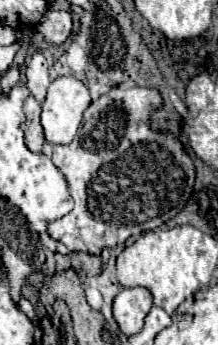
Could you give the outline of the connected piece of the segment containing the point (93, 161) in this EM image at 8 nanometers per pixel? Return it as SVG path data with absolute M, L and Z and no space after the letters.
M138 85L130 89L112 87L110 93L102 95L86 109L84 123L78 131L80 139L72 141L66 147L54 146L52 161L66 177L70 195L74 199L74 209L62 219L48 225L48 235L52 239L64 243L70 251L86 251L90 255L100 255L100 249L118 247L130 237L160 227L162 223L172 219L178 211L182 211L194 189L194 165L178 139L166 133L158 133L150 127L148 115L152 113L152 109L160 105L160 99L162 97L154 89Z

